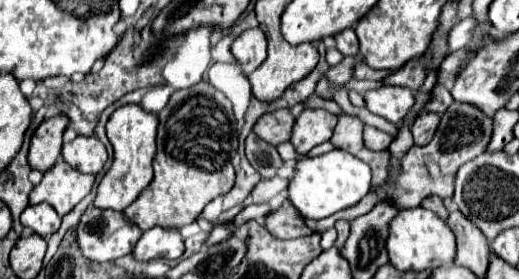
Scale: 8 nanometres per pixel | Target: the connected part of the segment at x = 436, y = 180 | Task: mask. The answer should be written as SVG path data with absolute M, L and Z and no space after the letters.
M452 103L448 107L448 111L442 115L440 119L440 127L436 129L434 139L424 145L424 147L416 147L416 149L408 149L406 155L400 159L400 173L394 181L390 181L390 151L370 151L364 147L362 143L362 121L358 117L338 117L338 125L334 129L334 135L330 139L330 143L336 149L344 149L348 153L352 153L354 157L362 159L364 163L368 163L372 167L372 189L370 193L354 207L344 209L342 213L334 213L334 217L326 217L321 220L305 218L305 224L312 231L326 231L330 227L334 227L334 223L338 219L346 219L352 221L368 211L374 209L374 205L378 205L380 201L388 201L392 203L396 209L410 209L410 207L418 207L422 203L424 197L428 195L438 195L438 197L452 197L454 193L454 175L460 169L460 165L464 165L466 161L478 157L480 153L486 151L490 137L492 137L492 117L488 117L484 111L480 111L478 107L470 105L470 103Z

